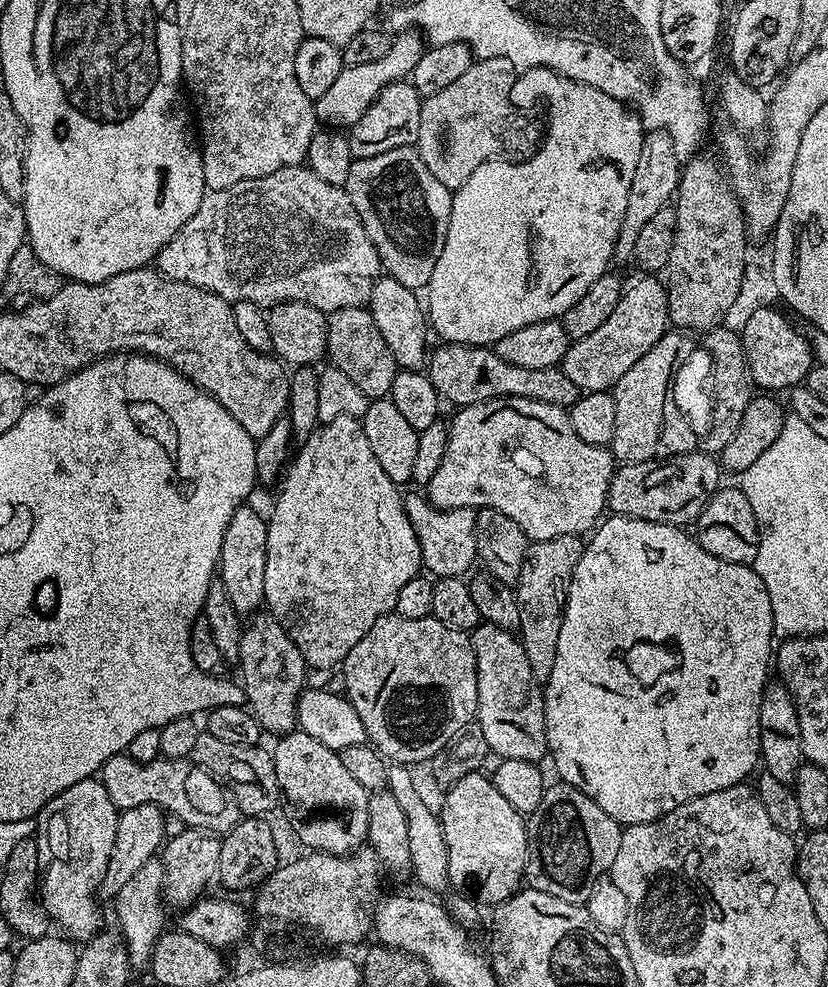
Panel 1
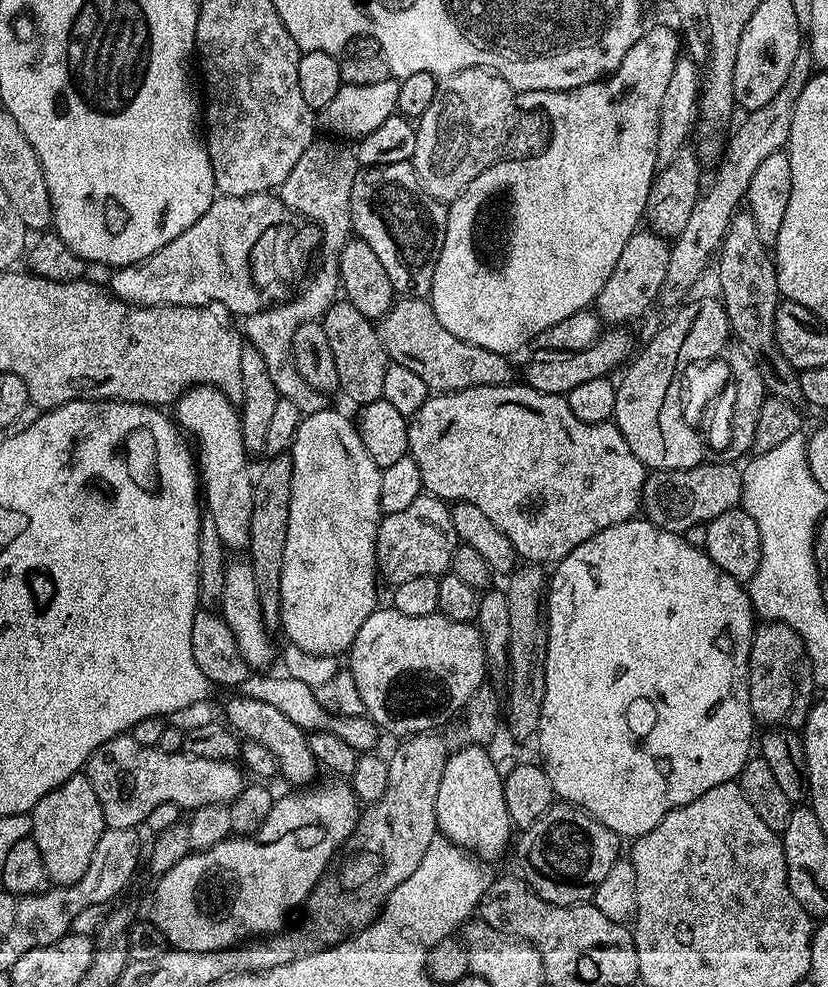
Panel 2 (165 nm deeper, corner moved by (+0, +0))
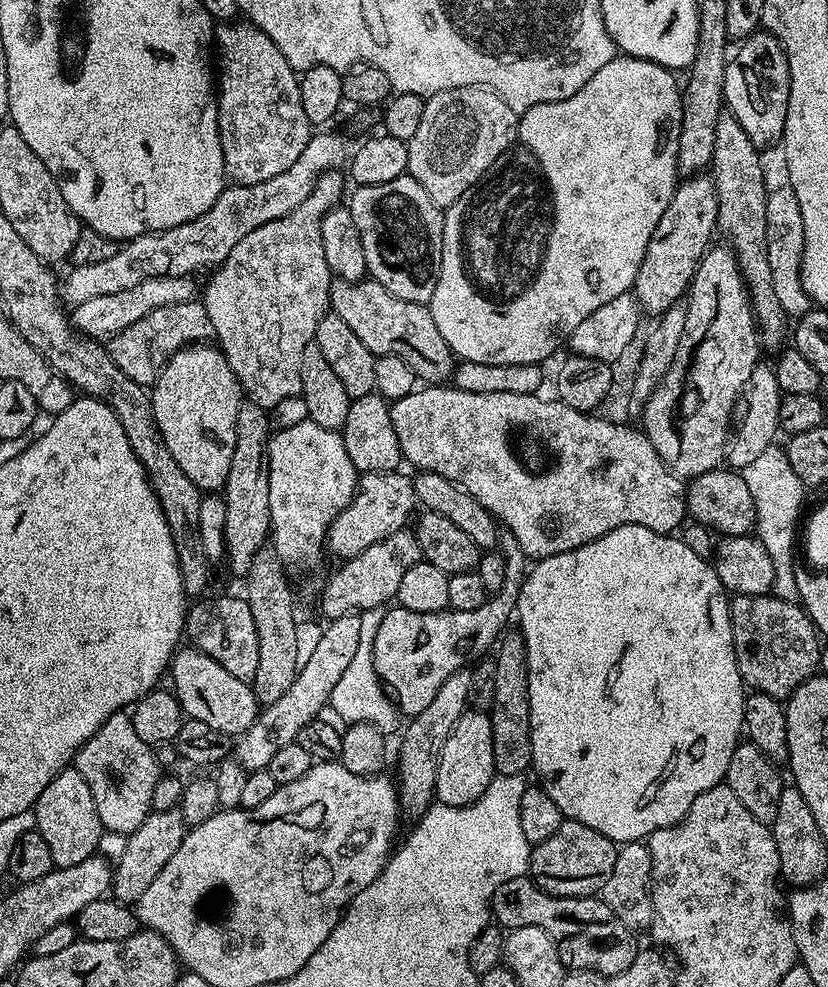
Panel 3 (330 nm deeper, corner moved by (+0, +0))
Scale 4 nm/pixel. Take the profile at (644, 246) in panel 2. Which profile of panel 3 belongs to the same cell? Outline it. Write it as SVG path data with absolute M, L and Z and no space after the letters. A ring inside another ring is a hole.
M697 174L677 183L670 206L666 206L666 214L662 214L662 218L658 218L658 226L654 226L642 266L638 266L634 295L647 315L649 312L652 318L659 318L671 304L677 303L687 293L696 267L713 243L712 232L714 236L717 218L718 198L711 175Z

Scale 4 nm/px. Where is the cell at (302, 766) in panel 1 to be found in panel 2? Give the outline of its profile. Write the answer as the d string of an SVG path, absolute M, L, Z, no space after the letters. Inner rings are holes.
M243 694L236 695L225 706L225 718L223 717L223 719L244 740L262 742L262 746L266 746L266 750L270 750L278 761L279 775L281 777L284 775L292 783L292 786L311 785L317 779L315 776L316 770L318 771L318 763L314 754L311 753L308 736L304 729L294 722L290 722L290 718L286 718L286 714L282 714L282 710L274 710L274 706L270 706L266 702L258 702L258 698L249 698Z

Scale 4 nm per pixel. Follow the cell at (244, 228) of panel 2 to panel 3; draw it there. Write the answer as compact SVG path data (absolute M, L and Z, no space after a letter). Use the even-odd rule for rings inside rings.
M155 276L128 290L121 290L116 294L99 295L98 298L89 298L86 302L71 309L72 326L87 339L99 342L111 341L112 337L126 330L126 326L134 326L138 318L146 318L150 310L158 310L165 308L168 304L181 304L193 299L198 292L198 284L196 288L194 281L195 279L187 276Z

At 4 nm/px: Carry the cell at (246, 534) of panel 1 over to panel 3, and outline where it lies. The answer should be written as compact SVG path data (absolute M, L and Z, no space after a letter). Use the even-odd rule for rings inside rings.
M208 342L189 344L187 348L178 350L166 362L155 384L151 385L154 422L165 440L167 450L174 456L174 461L182 466L194 486L204 494L216 494L223 489L226 478L230 474L230 461L234 458L234 442L236 441L236 423L238 410L242 403L242 389L234 370L230 370L230 362L224 357L219 347Z

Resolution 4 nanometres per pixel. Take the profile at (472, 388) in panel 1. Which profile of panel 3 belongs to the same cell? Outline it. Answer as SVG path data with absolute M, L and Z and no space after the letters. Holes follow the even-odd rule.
M371 278L355 282L336 280L330 290L328 302L331 315L342 318L342 322L346 322L346 326L350 326L350 330L354 330L354 335L364 343L366 350L373 352L376 357L394 354L394 358L402 358L402 362L407 362L414 369L417 377L424 382L444 382L455 372L458 357L452 353L450 346L446 346L446 338L442 338L431 311L425 305L406 302L390 294L386 286Z

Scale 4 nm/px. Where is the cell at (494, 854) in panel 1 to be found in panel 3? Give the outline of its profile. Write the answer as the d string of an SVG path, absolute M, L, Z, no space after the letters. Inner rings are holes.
M466 710L446 746L442 746L442 758L438 762L435 799L446 806L466 806L472 804L490 786L492 777L497 775L494 762L494 742L492 741L492 717L484 710Z

